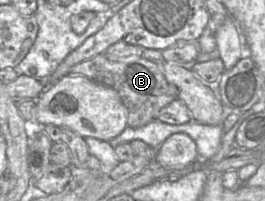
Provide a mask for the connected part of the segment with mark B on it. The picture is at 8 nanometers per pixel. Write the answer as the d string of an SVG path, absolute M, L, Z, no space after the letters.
M102 53L77 63L70 69L69 74L86 76L117 91L127 109L127 126L132 128L142 127L156 119L157 113L163 107L178 98L178 89L167 81L162 72L161 63L142 56L131 56L121 61L111 61Z

